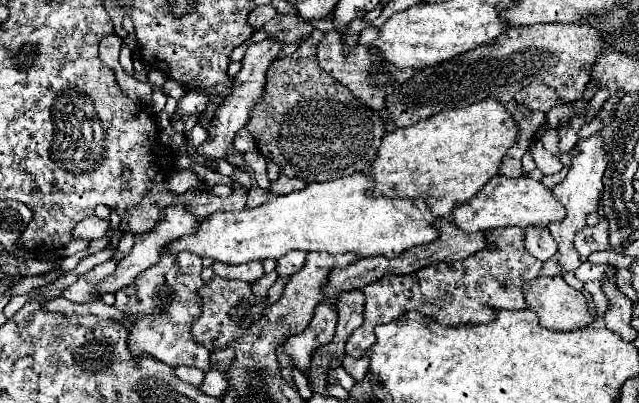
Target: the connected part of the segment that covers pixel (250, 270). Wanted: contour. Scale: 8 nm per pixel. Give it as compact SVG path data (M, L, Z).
M253 262L253 264L213 264L213 272L215 276L227 278L227 280L243 280L243 282L255 282L263 276L263 264L261 262Z

